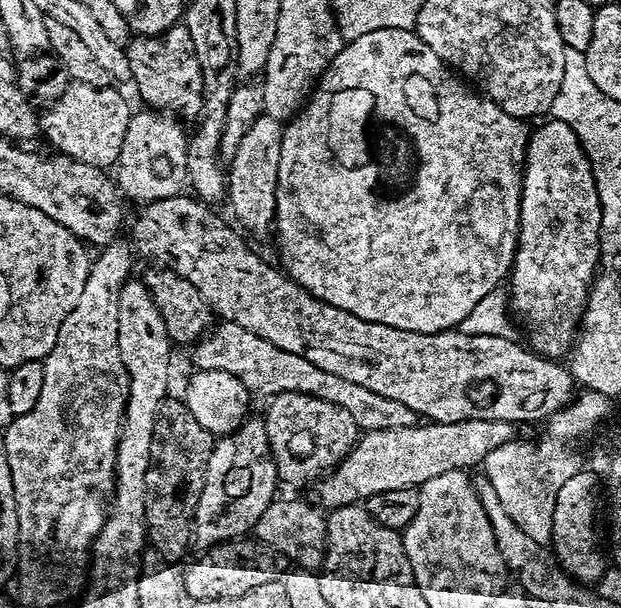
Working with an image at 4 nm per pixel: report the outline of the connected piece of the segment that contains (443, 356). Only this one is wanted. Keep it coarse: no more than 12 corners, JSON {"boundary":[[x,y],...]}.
{"boundary":[[193,196],[137,256],[211,314],[440,424],[574,398],[513,336],[404,331],[316,299]]}

